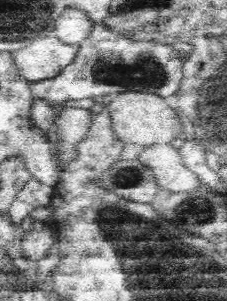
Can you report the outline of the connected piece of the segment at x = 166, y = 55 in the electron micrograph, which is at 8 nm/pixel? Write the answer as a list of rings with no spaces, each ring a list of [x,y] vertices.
[[[108,22],[92,23],[90,35],[79,45],[74,61],[71,61],[58,75],[36,83],[30,83],[32,97],[48,100],[50,103],[82,101],[88,97],[105,96],[128,92],[156,93],[163,98],[177,93],[182,83],[185,57],[172,45],[155,40],[136,41],[130,34],[116,32]]]

